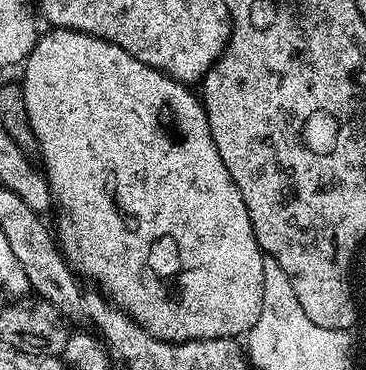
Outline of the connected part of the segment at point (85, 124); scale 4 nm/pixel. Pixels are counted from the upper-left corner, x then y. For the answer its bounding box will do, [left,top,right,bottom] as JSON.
[21,29,265,343]

